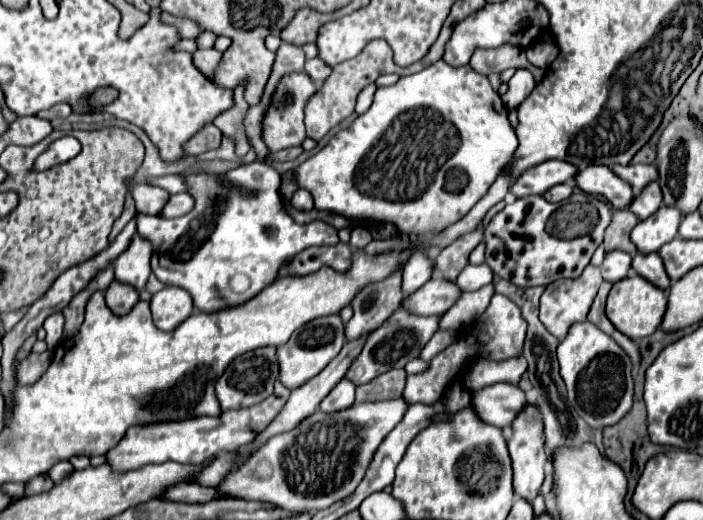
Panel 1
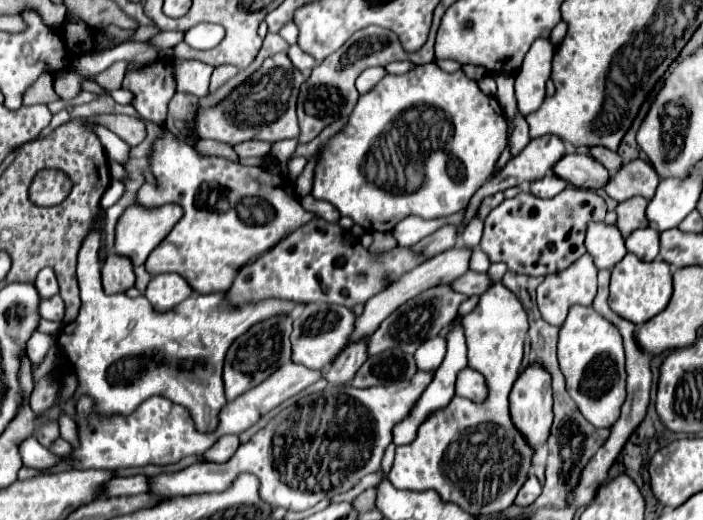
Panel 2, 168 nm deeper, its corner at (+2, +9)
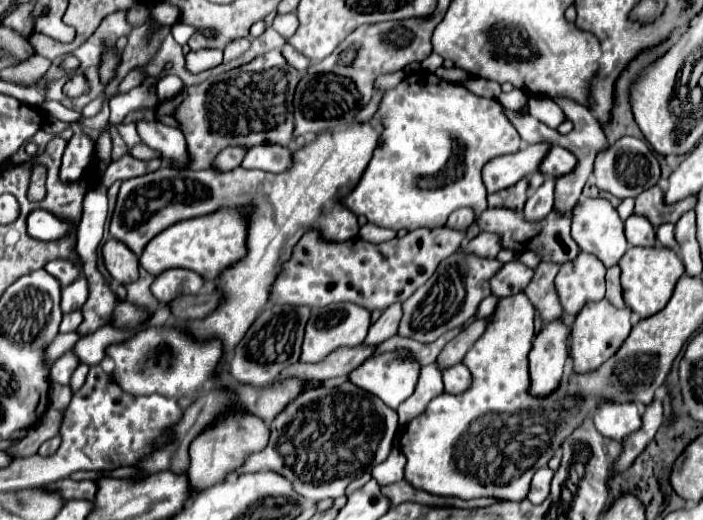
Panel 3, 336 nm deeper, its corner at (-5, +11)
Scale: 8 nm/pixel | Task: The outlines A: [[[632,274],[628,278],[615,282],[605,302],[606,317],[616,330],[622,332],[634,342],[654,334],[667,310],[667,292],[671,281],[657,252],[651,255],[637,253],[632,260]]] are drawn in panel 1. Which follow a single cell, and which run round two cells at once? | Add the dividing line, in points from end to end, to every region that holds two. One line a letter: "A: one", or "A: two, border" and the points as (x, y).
A: two, border (632, 274), (634, 273), (648, 279), (666, 292)

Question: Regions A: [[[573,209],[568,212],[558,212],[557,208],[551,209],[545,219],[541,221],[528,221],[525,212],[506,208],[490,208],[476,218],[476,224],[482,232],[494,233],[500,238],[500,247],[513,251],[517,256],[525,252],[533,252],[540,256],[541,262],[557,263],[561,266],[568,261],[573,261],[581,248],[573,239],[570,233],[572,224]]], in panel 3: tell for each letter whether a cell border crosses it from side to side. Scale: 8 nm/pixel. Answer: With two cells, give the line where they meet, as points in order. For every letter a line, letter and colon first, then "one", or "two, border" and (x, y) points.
A: one

